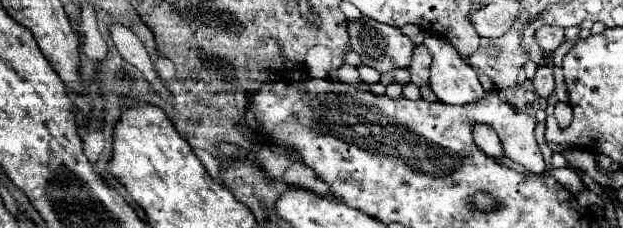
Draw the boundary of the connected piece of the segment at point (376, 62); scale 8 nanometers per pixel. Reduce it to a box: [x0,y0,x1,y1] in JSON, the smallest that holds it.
[348,17,412,71]

